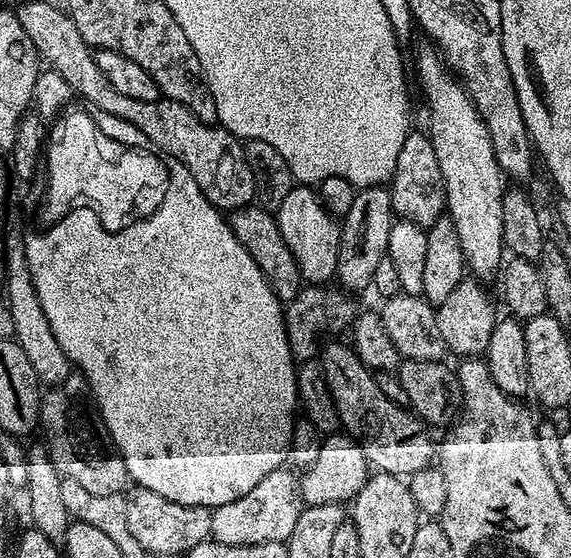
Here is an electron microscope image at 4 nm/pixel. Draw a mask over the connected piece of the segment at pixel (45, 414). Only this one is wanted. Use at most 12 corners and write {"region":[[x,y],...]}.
{"region":[[73,373],[43,395],[48,459],[93,496],[129,489],[92,389]]}

